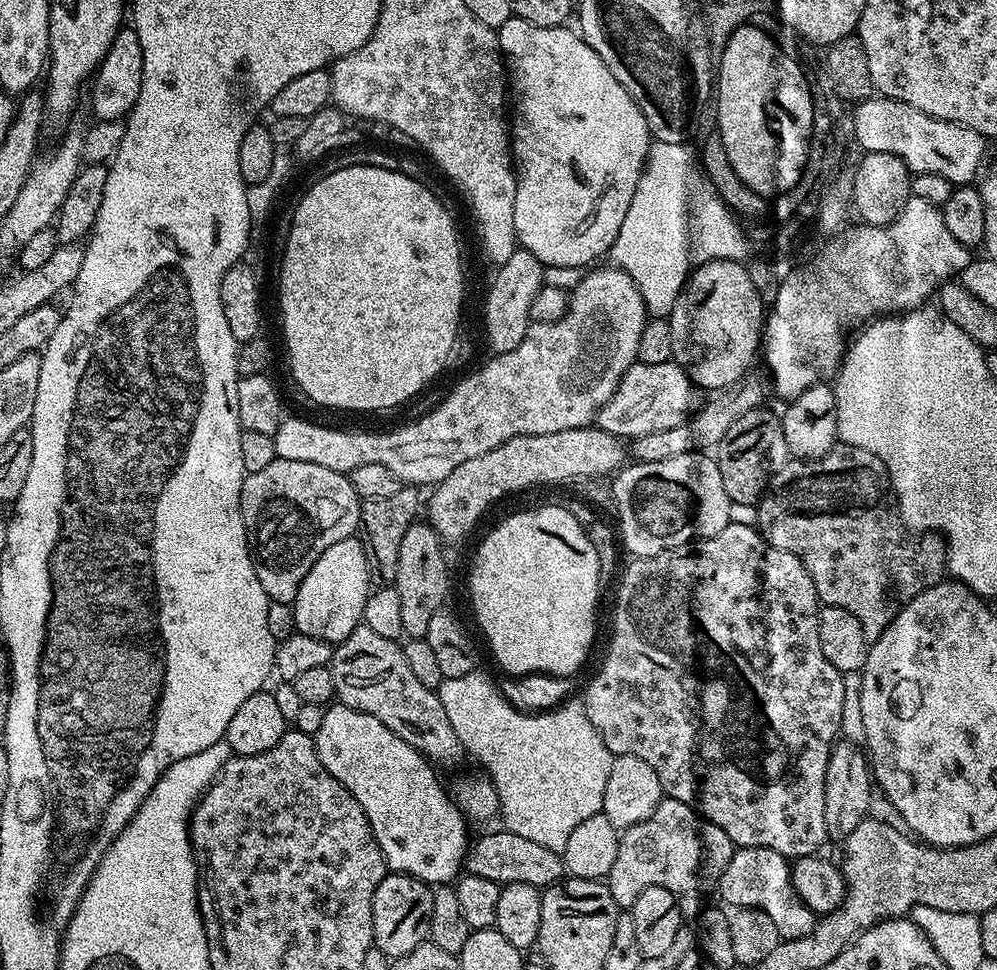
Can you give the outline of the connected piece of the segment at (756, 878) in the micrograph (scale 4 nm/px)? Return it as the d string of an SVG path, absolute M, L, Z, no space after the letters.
M737 847L720 876L719 892L725 900L723 903L732 904L733 909L757 908L765 912L774 921L774 926L778 926L781 940L793 940L810 934L818 919L817 913L812 912L794 890L789 857L769 848Z

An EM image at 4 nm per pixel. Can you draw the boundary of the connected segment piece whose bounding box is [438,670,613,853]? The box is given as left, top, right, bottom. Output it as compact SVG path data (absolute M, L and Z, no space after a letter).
M477 670L470 674L462 674L462 678L445 678L439 686L438 695L442 706L446 710L446 718L450 718L450 726L454 726L454 734L458 734L458 742L462 742L465 753L469 757L473 756L481 764L483 771L492 779L492 784L496 787L496 793L500 799L499 819L504 819L503 827L514 834L522 834L522 838L530 838L533 842L538 842L538 846L546 846L546 850L563 853L570 834L578 827L581 822L586 822L586 818L594 818L601 815L604 806L604 795L606 794L606 778L610 778L610 766L612 765L612 751L602 742L602 734L594 730L590 718L586 718L583 699L568 698L559 706L551 710L537 711L533 714L528 710L516 708L503 695L501 689L482 674L483 671Z

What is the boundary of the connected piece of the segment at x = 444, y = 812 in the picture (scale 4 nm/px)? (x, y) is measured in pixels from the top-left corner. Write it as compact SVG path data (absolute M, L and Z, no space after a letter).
M339 702L325 707L322 726L318 726L314 739L322 766L326 766L326 770L330 770L330 774L334 774L334 778L338 778L338 782L342 782L342 786L354 794L358 806L362 806L384 861L392 872L413 876L429 886L452 884L461 875L470 843L469 821L460 811L449 789L447 792L440 785L436 777L437 769L417 748L402 742L402 738L398 738L394 730L382 726L378 718L370 718L370 714L362 714Z

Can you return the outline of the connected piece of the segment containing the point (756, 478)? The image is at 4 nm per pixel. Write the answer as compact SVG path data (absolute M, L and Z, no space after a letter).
M768 406L742 414L742 418L738 418L738 422L734 422L734 426L730 426L730 430L726 430L720 439L714 459L722 474L722 486L726 486L728 499L732 502L756 504L774 473L790 459L780 416L772 413Z

